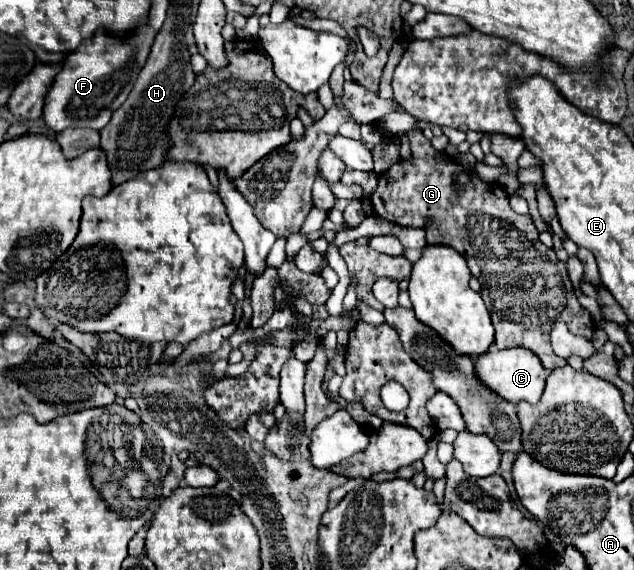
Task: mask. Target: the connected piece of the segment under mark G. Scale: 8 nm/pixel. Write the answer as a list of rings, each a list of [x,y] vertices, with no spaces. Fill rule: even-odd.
[[[409,131],[411,151],[415,161],[399,161],[389,171],[379,177],[379,185],[371,197],[373,211],[381,219],[387,219],[401,227],[419,227],[427,233],[427,245],[447,245],[459,251],[471,269],[471,275],[481,283],[481,297],[491,313],[493,327],[495,327],[495,347],[497,349],[511,349],[511,347],[525,347],[533,351],[547,371],[565,365],[563,359],[553,355],[549,347],[549,333],[553,323],[563,321],[567,327],[585,339],[593,339],[595,323],[587,309],[575,297],[575,289],[567,275],[567,269],[561,261],[557,261],[555,251],[545,247],[539,241],[539,231],[529,215],[519,215],[509,207],[509,195],[499,183],[485,183],[473,171],[463,169],[459,163],[449,161],[445,153],[437,153],[429,139],[423,137],[421,131]],[[453,173],[459,175],[457,183],[453,181]],[[533,251],[537,251],[537,261],[547,259],[545,265],[533,265]]]

